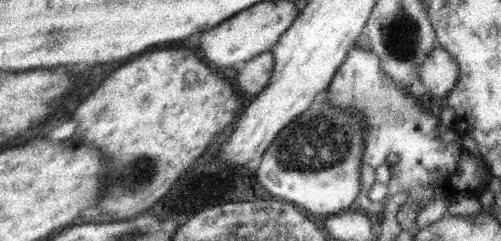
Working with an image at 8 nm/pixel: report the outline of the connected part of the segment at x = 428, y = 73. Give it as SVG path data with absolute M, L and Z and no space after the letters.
M439 45L433 46L419 70L418 81L423 90L444 99L452 90L459 73L456 61Z

